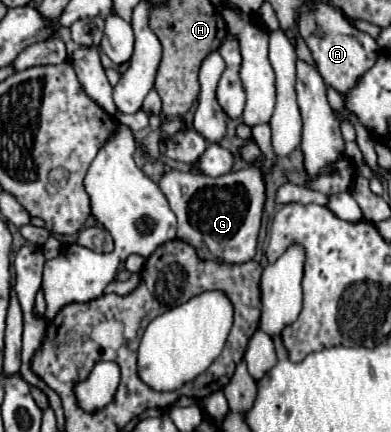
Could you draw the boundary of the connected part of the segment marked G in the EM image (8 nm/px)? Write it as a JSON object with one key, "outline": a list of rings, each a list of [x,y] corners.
{"outline":[[[269,124],[252,128],[252,137],[264,151],[265,166],[251,166],[239,172],[229,172],[219,178],[205,174],[171,170],[159,180],[159,188],[165,194],[173,214],[177,216],[177,236],[197,248],[201,258],[221,258],[229,264],[247,262],[255,256],[257,236],[261,228],[261,216],[265,206],[265,168],[273,168],[275,154],[271,145]]]}

